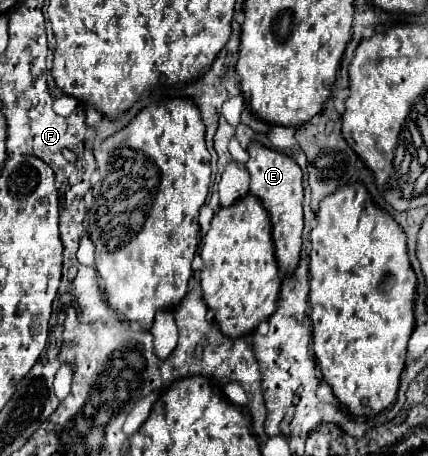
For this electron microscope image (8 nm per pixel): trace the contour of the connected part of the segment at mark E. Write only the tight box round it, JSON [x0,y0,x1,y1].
[245,140,303,274]

